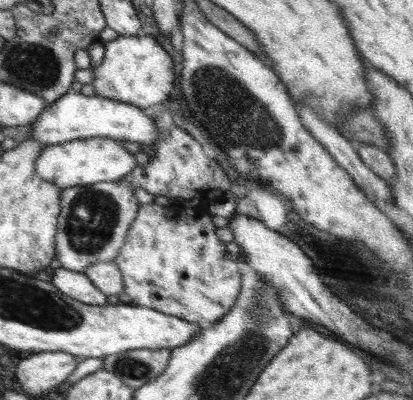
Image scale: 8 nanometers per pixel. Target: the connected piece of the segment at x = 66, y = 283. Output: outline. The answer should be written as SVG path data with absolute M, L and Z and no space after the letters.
M58 268L51 277L55 287L73 299L86 305L103 306L108 304L108 296L102 294L96 288L84 272L70 271L66 268Z

